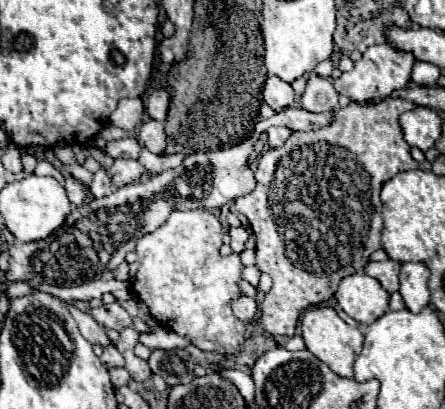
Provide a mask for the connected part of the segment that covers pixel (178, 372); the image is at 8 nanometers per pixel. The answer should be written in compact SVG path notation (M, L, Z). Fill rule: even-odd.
M152 349L148 365L152 373L160 375L170 387L174 385L188 385L194 379L196 359L186 349Z

